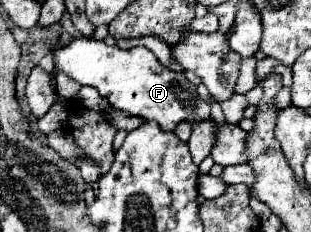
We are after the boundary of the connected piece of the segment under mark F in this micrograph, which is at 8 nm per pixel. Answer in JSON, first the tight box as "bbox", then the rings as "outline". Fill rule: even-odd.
{"bbox":[52,37,210,133],"outline":[[[80,37],[62,49],[54,49],[52,55],[56,59],[56,71],[66,73],[80,85],[96,87],[98,93],[126,117],[158,121],[160,129],[168,133],[180,123],[196,125],[210,117],[210,103],[198,95],[196,85],[192,85],[184,73],[174,73],[164,67],[146,47],[124,51],[92,37]]]}

